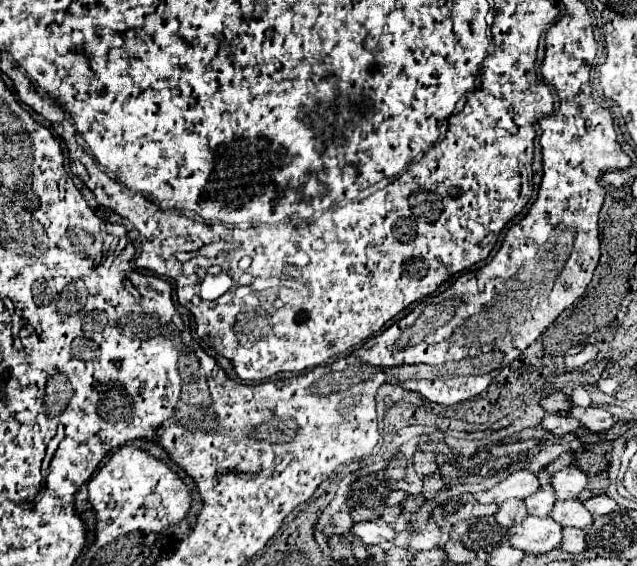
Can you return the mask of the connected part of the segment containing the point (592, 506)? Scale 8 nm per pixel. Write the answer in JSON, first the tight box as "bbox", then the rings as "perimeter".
{"bbox":[585,495,617,517],"perimeter":[[[595,495],[595,497],[591,497],[591,499],[585,501],[585,507],[587,507],[587,511],[589,511],[593,517],[597,517],[597,515],[611,513],[611,511],[617,507],[617,503],[615,503],[613,499],[609,499],[607,495]]]}

